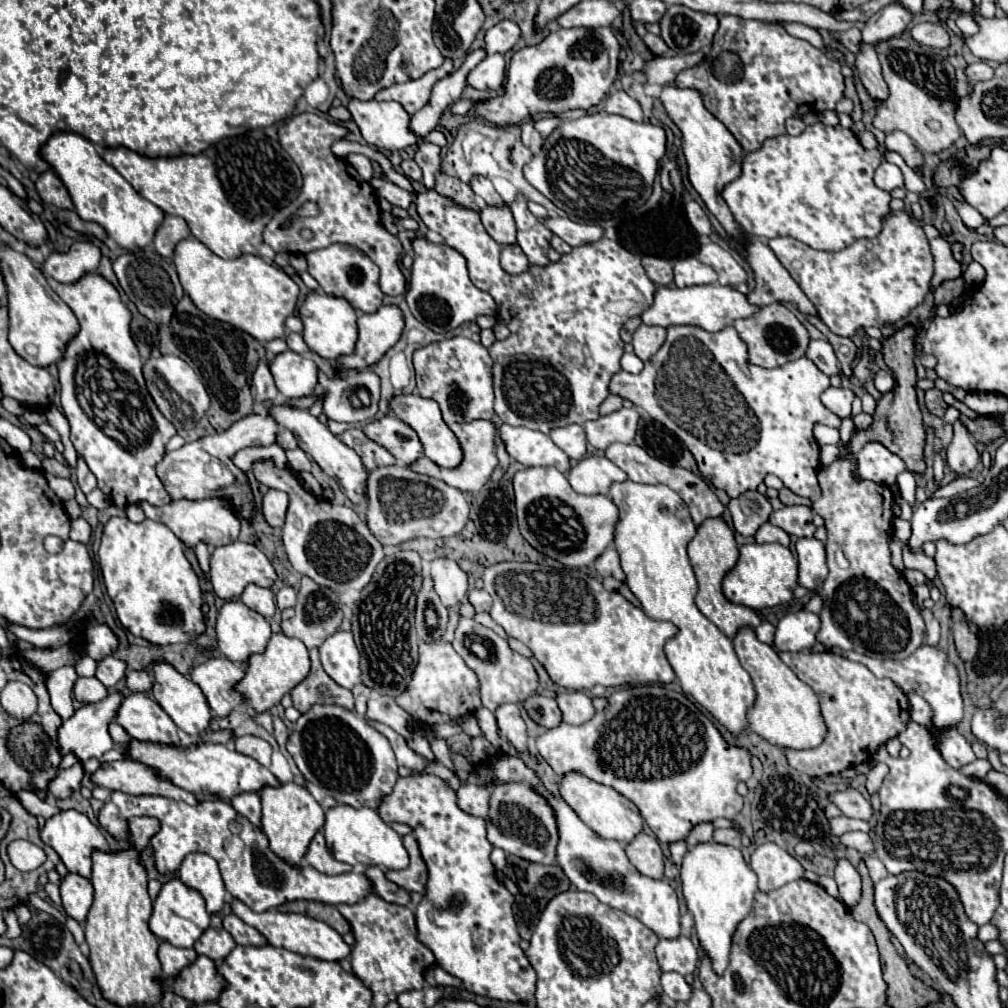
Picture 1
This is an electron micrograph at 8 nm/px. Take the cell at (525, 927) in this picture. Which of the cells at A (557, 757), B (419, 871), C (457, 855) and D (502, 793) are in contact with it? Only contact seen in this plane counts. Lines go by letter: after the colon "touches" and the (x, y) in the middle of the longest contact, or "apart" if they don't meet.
A: apart
B: apart
C: touches (516, 921)
D: touches (530, 860)

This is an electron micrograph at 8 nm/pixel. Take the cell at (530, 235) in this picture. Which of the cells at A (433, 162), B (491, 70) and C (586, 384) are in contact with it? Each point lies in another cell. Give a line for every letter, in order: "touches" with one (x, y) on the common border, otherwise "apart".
A: apart
B: apart
C: touches (540, 266)

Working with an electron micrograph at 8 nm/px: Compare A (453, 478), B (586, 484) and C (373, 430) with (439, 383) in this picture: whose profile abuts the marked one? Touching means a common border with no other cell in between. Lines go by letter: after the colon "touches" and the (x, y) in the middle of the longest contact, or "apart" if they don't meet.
A: touches (472, 420)
B: apart
C: apart

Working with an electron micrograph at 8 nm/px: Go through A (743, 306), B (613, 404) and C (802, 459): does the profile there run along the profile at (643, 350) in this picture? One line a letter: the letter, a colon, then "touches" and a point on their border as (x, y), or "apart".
A: touches (654, 326)
B: apart
C: touches (659, 348)

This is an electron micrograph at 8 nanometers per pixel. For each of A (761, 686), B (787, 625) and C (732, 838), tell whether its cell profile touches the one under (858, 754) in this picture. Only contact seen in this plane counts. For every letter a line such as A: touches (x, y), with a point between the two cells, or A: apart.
A: touches (818, 702)
B: touches (792, 651)
C: apart

